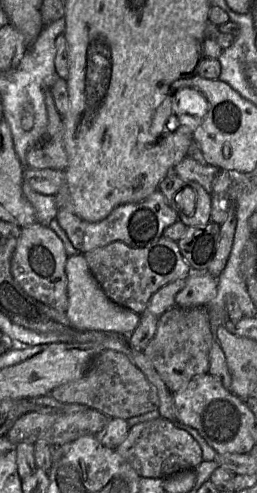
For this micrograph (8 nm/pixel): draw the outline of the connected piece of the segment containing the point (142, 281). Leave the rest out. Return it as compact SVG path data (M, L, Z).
M164 236L145 247L130 247L114 241L83 255L107 297L140 315L146 310L152 295L161 287L191 275L191 266L184 259L177 242Z

